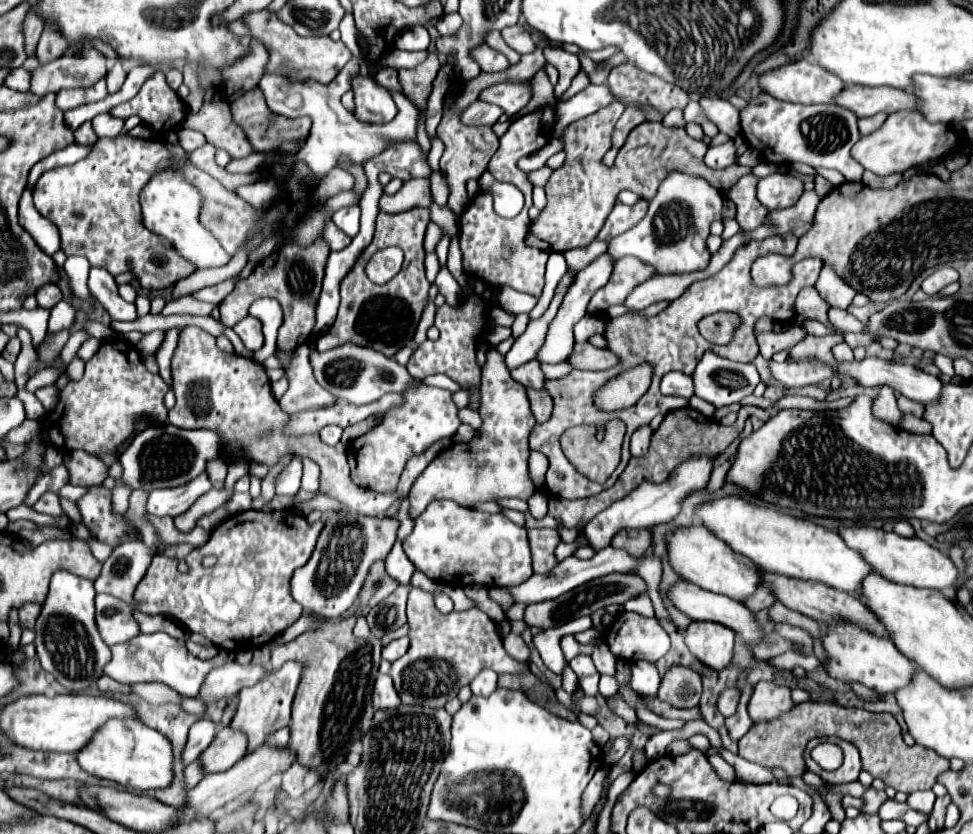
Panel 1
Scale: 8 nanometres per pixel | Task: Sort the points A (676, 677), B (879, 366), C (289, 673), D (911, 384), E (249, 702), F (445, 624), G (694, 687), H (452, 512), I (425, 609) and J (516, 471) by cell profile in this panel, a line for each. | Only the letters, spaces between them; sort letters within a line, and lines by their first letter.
A G
B D
C E
F I
H
J

